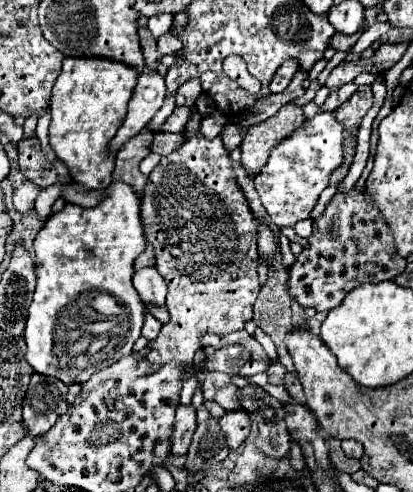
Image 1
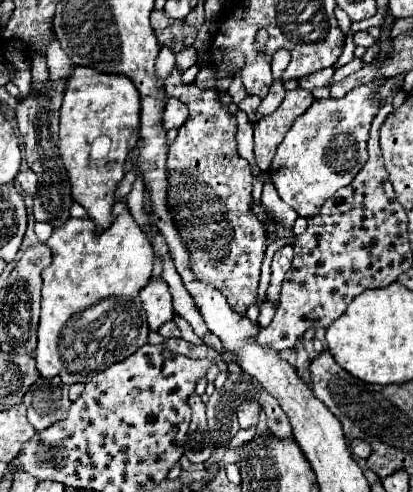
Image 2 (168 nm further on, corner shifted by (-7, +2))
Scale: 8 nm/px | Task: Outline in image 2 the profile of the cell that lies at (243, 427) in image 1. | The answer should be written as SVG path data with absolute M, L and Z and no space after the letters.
M242 403L238 409L238 421L240 421L240 429L250 429L256 427L258 423L258 415L260 415L260 405L258 403Z

